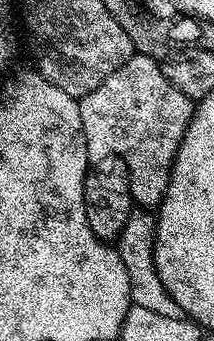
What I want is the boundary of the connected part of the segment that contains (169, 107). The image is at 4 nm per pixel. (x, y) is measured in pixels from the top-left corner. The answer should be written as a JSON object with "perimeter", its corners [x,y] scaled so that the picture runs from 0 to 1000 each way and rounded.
{"perimeter":[[[626,155],[570,202],[533,202],[458,261],[402,273],[369,293],[383,331],[383,390],[402,402],[402,437],[416,469],[486,466],[533,455],[589,484],[607,519],[607,554],[621,587],[659,610],[729,613],[766,584],[794,531],[804,487],[822,469],[832,437],[850,425],[850,402],[897,352],[907,296],[869,284],[836,261],[813,261],[794,238],[776,238],[776,214],[757,214],[748,185],[710,161]]]}

